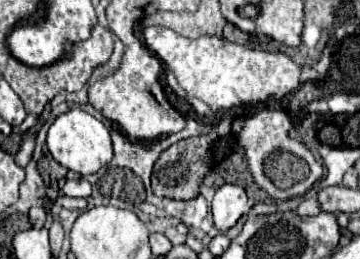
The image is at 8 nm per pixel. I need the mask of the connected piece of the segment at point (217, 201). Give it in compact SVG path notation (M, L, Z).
M222 185L212 199L214 227L222 233L234 227L236 221L248 211L250 211L250 205L248 205L246 191L238 185Z

